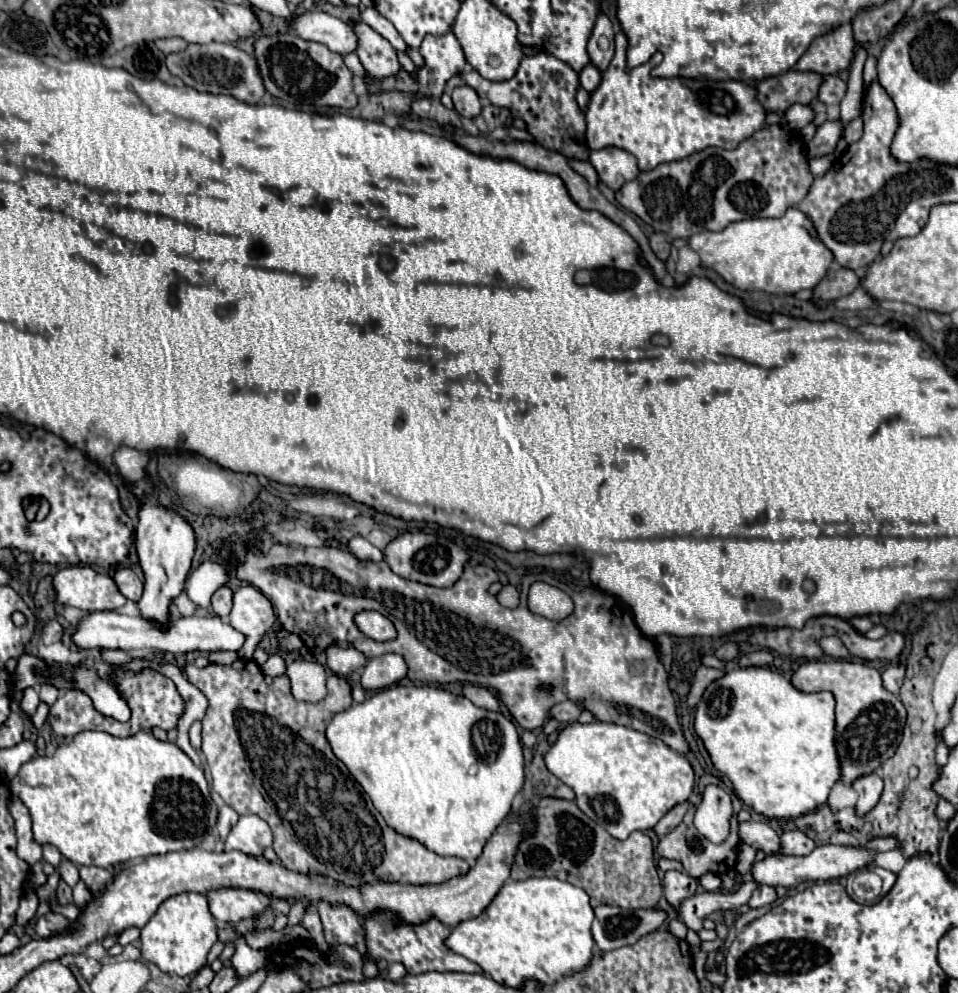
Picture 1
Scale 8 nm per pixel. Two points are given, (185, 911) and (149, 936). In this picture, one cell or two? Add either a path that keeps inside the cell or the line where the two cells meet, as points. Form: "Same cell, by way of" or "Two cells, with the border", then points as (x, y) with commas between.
Same cell, by way of (182, 926)

